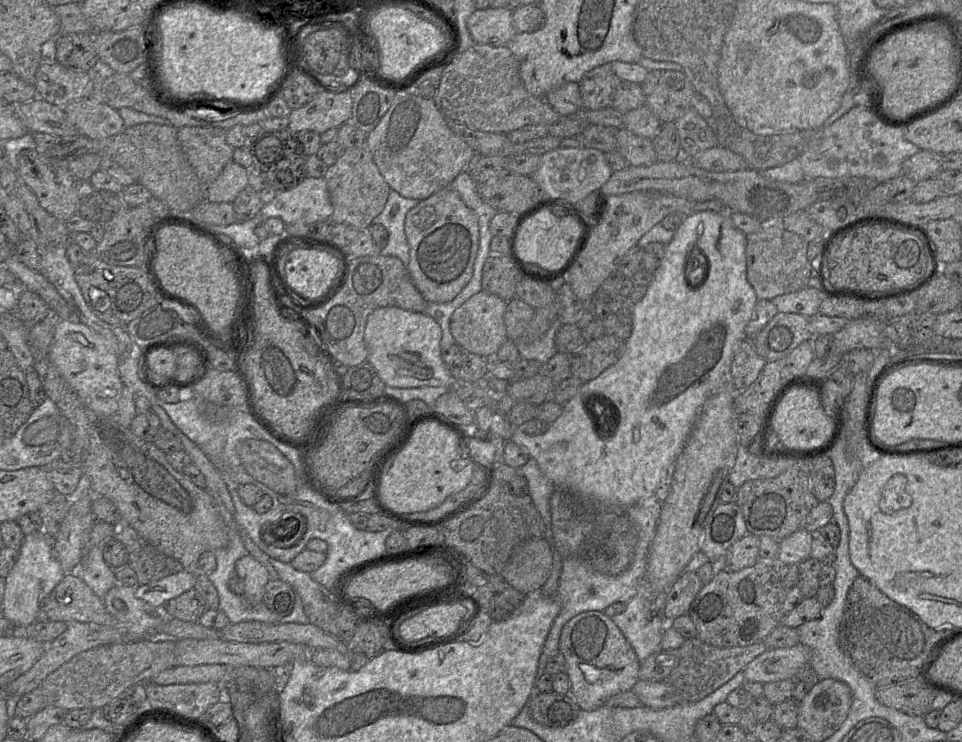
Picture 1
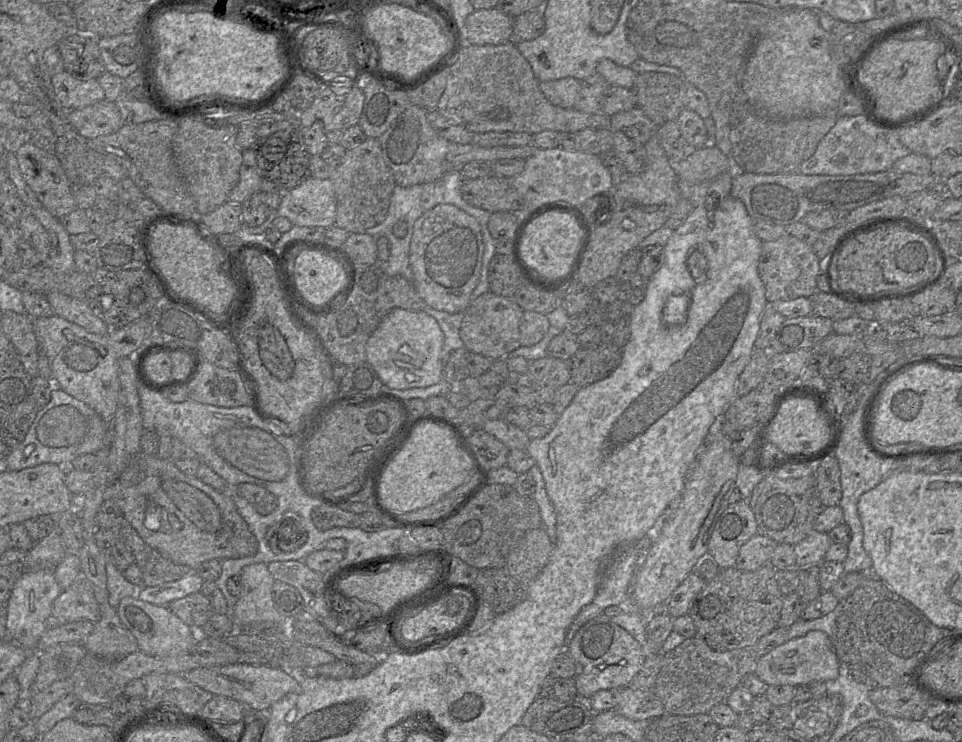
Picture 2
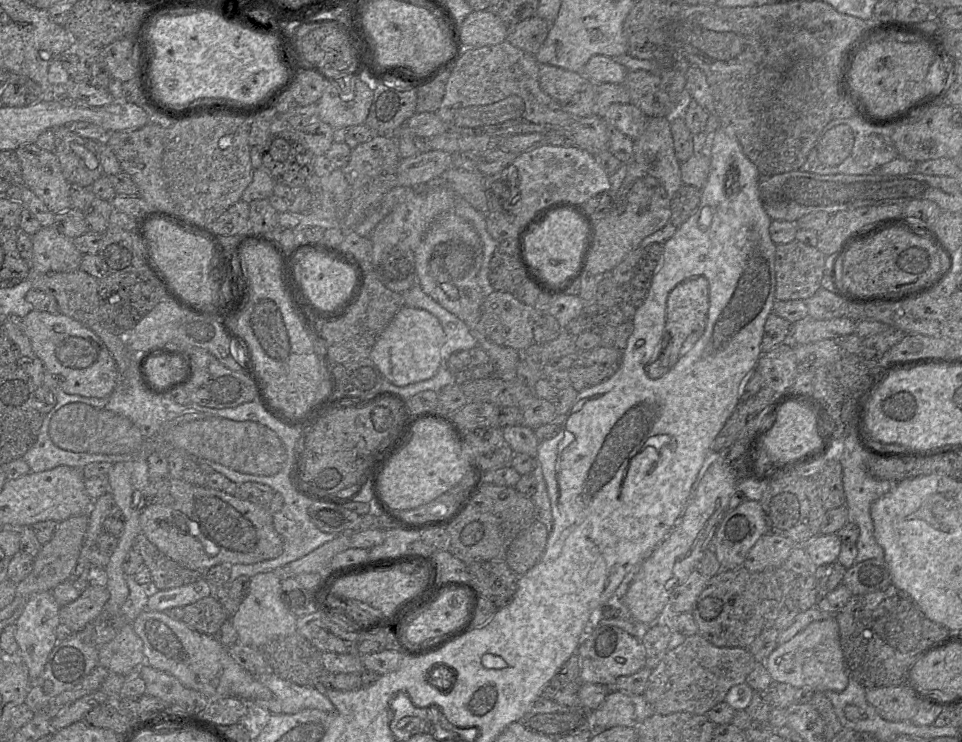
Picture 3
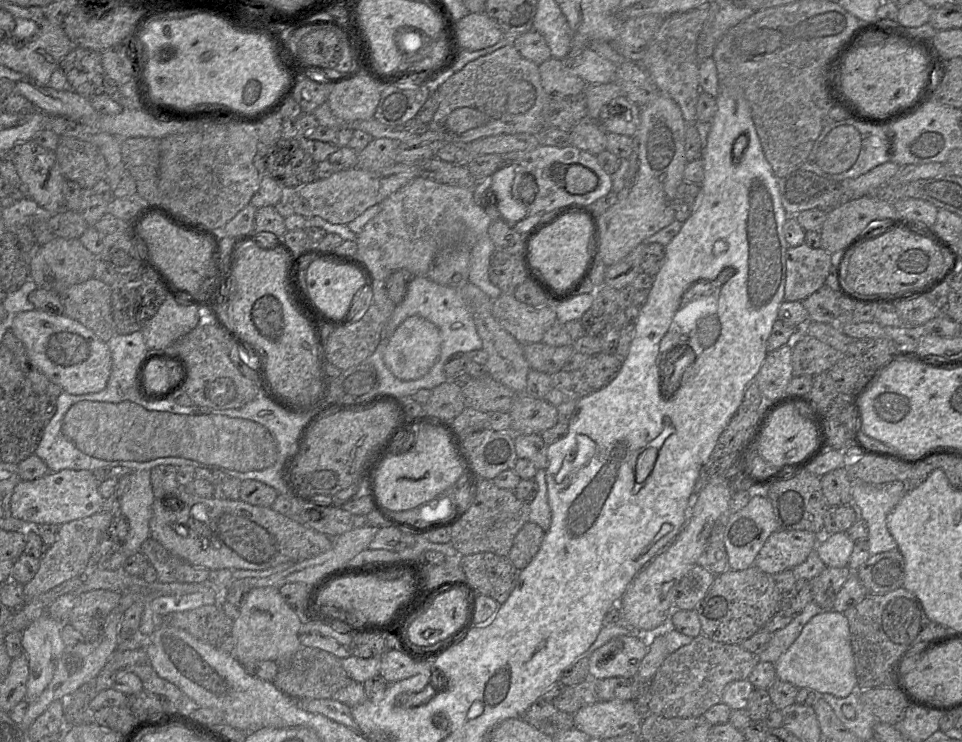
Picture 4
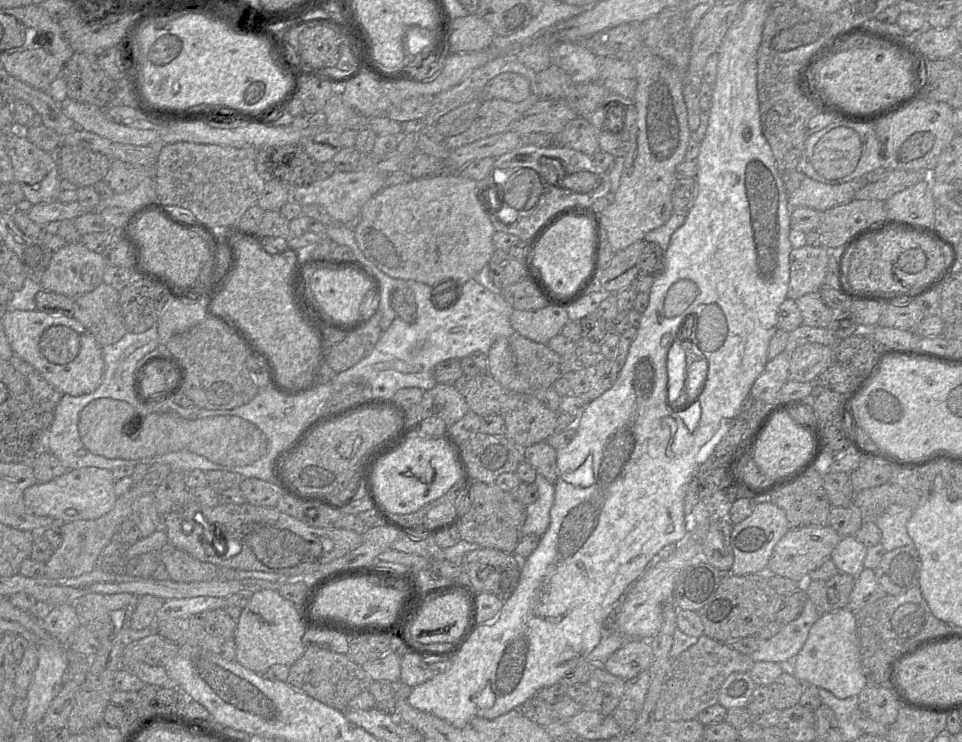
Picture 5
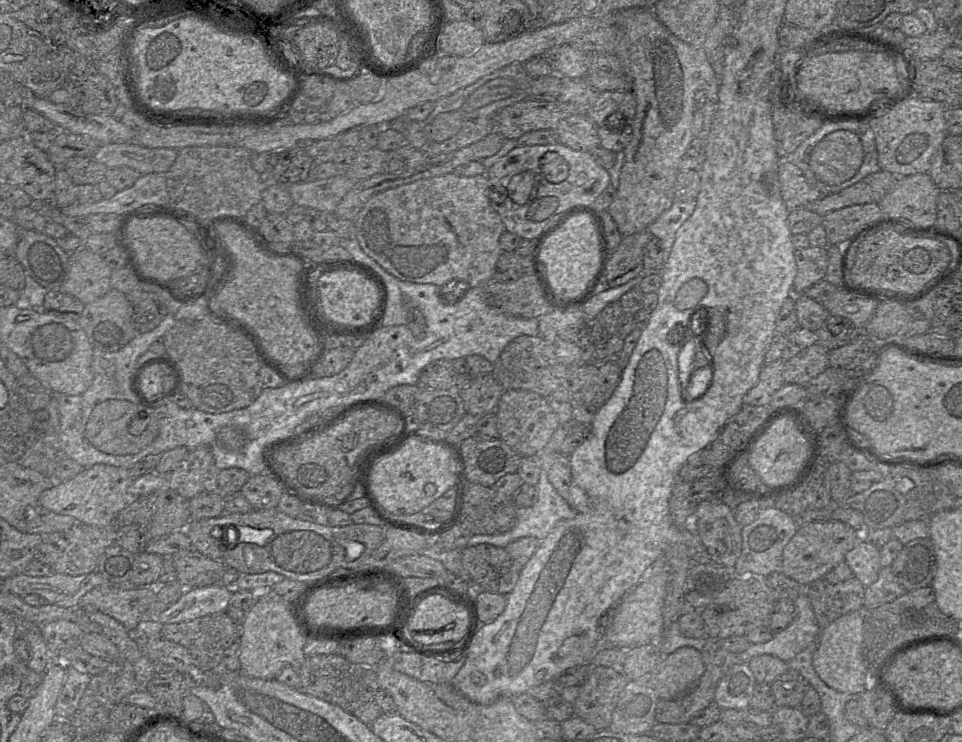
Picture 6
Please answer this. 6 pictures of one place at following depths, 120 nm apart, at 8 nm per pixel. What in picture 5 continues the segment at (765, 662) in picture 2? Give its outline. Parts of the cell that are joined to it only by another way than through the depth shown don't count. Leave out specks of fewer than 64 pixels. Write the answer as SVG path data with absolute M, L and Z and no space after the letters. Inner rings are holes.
M843 608L821 614L811 627L804 646L786 667L801 682L826 689L839 699L858 696L867 680L860 662L855 613Z

